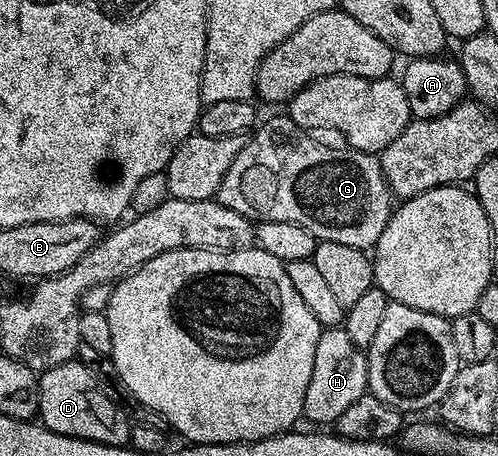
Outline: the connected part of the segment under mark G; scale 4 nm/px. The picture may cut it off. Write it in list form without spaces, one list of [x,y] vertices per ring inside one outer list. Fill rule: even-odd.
[[[285,113],[264,123],[265,120],[252,132],[239,157],[231,161],[231,169],[227,169],[217,190],[217,202],[254,221],[291,221],[303,225],[318,241],[339,241],[339,245],[351,245],[364,252],[376,247],[395,210],[395,199],[383,177],[380,158],[345,145],[332,147],[329,143],[320,143],[316,134],[295,125]]]

